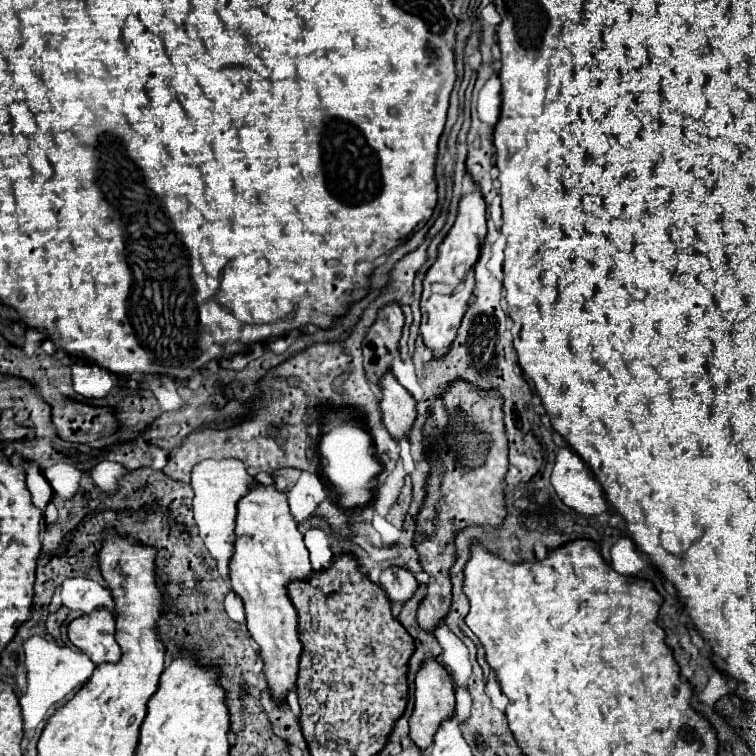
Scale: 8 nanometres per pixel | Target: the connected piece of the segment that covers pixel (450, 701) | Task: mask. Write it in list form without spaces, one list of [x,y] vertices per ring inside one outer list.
[[[426,659],[426,663],[422,665],[422,669],[418,671],[414,697],[416,697],[416,703],[414,703],[414,713],[410,717],[410,739],[416,743],[418,749],[426,751],[432,745],[438,727],[446,719],[450,719],[454,715],[454,707],[456,707],[454,683],[452,683],[448,671],[440,663],[436,663],[434,659]]]

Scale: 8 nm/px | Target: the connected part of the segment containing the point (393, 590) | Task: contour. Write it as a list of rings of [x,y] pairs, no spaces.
[[[398,567],[384,569],[380,577],[380,585],[384,587],[384,593],[388,595],[392,605],[406,603],[408,599],[412,599],[412,595],[418,589],[414,575],[408,573],[408,569],[398,569]]]

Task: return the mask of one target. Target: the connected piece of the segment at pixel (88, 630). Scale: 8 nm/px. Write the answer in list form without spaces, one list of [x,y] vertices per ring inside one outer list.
[[[96,609],[68,625],[68,639],[84,651],[94,665],[116,663],[122,653],[114,639],[114,631],[116,615],[108,609]]]

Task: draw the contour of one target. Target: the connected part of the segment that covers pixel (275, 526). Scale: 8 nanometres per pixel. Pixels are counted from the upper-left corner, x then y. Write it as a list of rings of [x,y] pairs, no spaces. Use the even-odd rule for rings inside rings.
[[[258,485],[238,503],[236,519],[236,547],[230,563],[232,591],[242,599],[246,609],[246,627],[250,637],[260,647],[260,659],[264,663],[262,673],[276,703],[284,703],[288,693],[296,689],[298,657],[302,643],[298,641],[298,615],[288,597],[288,585],[292,581],[306,581],[310,569],[308,549],[298,525],[288,509],[286,493],[276,487]]]

